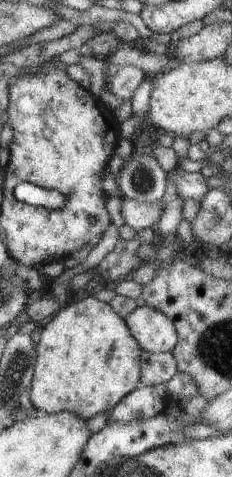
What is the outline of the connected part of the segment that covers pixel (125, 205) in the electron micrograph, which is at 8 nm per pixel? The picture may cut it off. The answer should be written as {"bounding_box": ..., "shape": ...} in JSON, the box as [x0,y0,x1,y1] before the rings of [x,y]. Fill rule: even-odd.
{"bounding_box":[120,197,166,231],"shape":[[[166,197],[151,204],[141,204],[131,199],[120,200],[120,215],[123,224],[138,231],[141,228],[149,228],[156,224],[156,221],[163,212],[163,202]]]}

